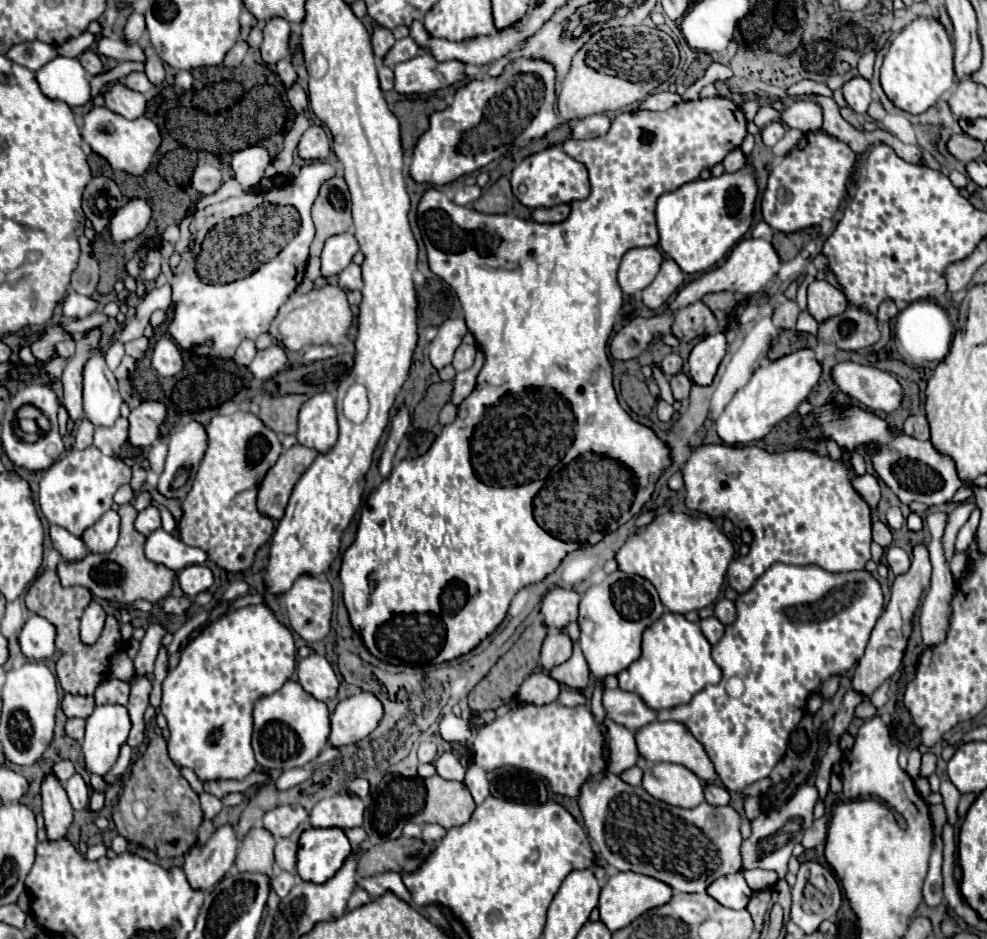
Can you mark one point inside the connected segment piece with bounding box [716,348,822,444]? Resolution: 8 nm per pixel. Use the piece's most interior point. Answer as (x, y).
(774, 392)

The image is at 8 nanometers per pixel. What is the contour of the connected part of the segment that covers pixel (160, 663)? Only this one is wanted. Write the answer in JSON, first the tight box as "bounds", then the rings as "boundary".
{"bounds":[154,648,168,684],"boundary":[[[162,648],[156,658],[156,668],[154,668],[156,684],[160,684],[166,678],[166,674],[168,674],[168,654],[166,654],[166,648]]]}

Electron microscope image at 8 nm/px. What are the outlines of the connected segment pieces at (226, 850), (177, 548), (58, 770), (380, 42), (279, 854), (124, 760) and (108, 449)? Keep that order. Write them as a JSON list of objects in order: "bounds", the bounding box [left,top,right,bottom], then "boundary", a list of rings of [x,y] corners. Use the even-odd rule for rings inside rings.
[{"bounds":[184,826,238,890],"boundary":[[[232,826],[218,828],[204,848],[194,846],[186,854],[184,874],[194,890],[212,890],[220,882],[236,858],[238,838]]]},{"bounds":[144,528,206,572],"boundary":[[[156,528],[144,544],[144,554],[148,560],[156,564],[164,564],[166,568],[178,572],[190,564],[204,564],[206,552],[200,548],[186,546],[180,538],[164,532],[162,528]]]},{"bounds":[50,760,74,784],"boundary":[[[62,760],[60,764],[54,764],[54,766],[52,766],[50,774],[54,774],[54,776],[64,784],[64,782],[74,774],[74,766],[72,766],[70,760]]]},{"bounds":[372,22,394,58],"boundary":[[[372,22],[372,28],[374,28],[374,32],[372,32],[372,48],[374,48],[374,54],[376,54],[378,58],[384,58],[384,54],[386,54],[386,52],[392,48],[392,44],[394,44],[392,30],[388,30],[388,28],[384,28],[384,26],[376,24],[376,22]]]},{"bounds":[276,838,298,874],"boundary":[[[278,838],[276,840],[276,864],[282,870],[294,874],[294,870],[296,870],[296,850],[298,850],[296,842],[292,842],[290,838]]]},{"bounds":[104,744,132,784],"boundary":[[[124,744],[124,746],[120,748],[120,758],[118,758],[116,766],[112,768],[112,774],[106,774],[106,776],[104,776],[104,780],[106,780],[106,782],[110,782],[110,784],[114,784],[114,782],[116,782],[116,778],[128,770],[130,760],[132,760],[132,748],[130,748],[128,744]]]},{"bounds":[94,416,128,458],"boundary":[[[120,416],[112,428],[96,428],[94,430],[94,446],[112,458],[120,458],[120,446],[128,438],[128,418]]]}]

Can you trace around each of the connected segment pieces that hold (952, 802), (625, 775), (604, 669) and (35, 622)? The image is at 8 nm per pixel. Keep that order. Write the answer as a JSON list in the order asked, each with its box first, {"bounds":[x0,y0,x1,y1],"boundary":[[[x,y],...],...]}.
[{"bounds":[940,780,960,826],"boundary":[[[944,780],[940,784],[940,794],[944,798],[944,806],[946,806],[946,812],[948,812],[948,822],[954,826],[958,816],[956,816],[956,806],[958,806],[958,798],[960,798],[960,792],[956,790],[956,786],[950,782],[950,780]]]},{"bounds":[620,766,642,786],"boundary":[[[634,766],[630,772],[622,772],[620,778],[622,778],[624,782],[628,782],[630,786],[640,786],[640,784],[642,784],[642,770],[640,770],[638,766]]]},{"bounds":[580,570,664,678],"boundary":[[[616,570],[600,586],[590,588],[580,600],[580,648],[596,678],[618,674],[640,658],[642,632],[664,614],[656,588],[636,574]]]},{"bounds":[20,614,56,660],"boundary":[[[32,614],[22,632],[20,632],[20,648],[30,660],[46,660],[56,652],[56,628],[46,618]]]}]

